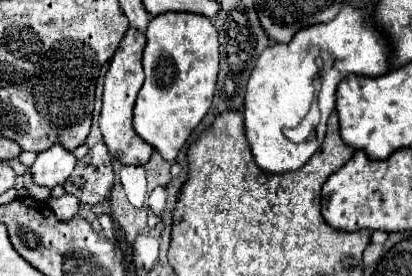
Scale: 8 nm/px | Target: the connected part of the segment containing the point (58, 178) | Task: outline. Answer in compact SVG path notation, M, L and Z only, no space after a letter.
M54 144L52 148L38 154L36 162L32 164L32 180L38 186L54 188L56 184L64 184L64 180L72 174L76 166L76 156L72 152L66 152L60 144Z

